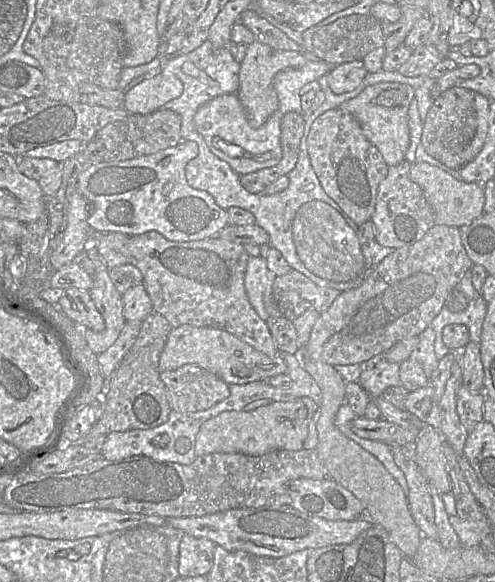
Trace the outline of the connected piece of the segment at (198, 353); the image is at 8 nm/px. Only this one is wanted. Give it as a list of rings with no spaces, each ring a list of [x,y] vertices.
[[[192,325],[172,327],[160,355],[159,372],[176,370],[186,364],[197,365],[212,372],[228,385],[266,380],[287,370],[280,353],[269,357],[225,330]]]

